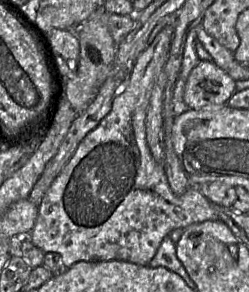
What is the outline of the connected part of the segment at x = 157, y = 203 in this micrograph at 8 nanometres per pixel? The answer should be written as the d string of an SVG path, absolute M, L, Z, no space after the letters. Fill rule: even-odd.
M175 16L174 20L168 22L156 35L154 40L151 43L149 43L148 46L137 57L126 80L121 85L119 85L117 89L117 95L113 99L112 108L110 112L101 120L97 127L90 131L82 140L71 159L64 166L64 168L55 178L55 180L52 182L51 186L49 187L49 189L43 196L42 200L38 204L38 215L33 228L29 233L29 238L31 242L36 247L41 249L44 253L58 253L62 258L62 262L65 268L70 268L72 265L80 261L107 260L121 260L142 266L148 266L149 262L155 256L161 242L165 237L169 236L171 231L177 228L185 229L186 227L194 223L200 223L207 220L217 220L216 205L214 205L210 200L203 196L198 187L192 185L182 195L175 195L172 192L169 186L169 182L167 180L164 165L158 163L153 158L146 141L145 122L152 88L159 72L163 69L167 60L174 29Z

